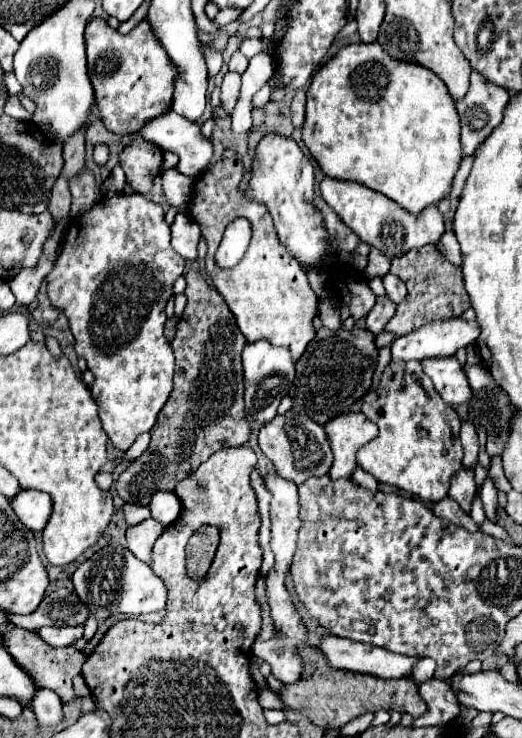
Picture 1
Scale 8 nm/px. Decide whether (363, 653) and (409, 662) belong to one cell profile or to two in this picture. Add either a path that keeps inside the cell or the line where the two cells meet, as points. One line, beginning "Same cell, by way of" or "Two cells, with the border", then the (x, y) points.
Same cell, by way of (386, 661)

